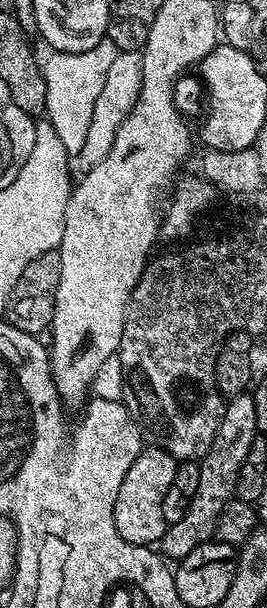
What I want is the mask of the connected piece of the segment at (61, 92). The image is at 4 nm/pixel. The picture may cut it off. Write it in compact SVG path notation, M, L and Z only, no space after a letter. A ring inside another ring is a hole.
M102 40L94 43L90 51L78 51L77 53L57 53L49 52L48 58L43 58L42 68L46 79L46 107L44 113L46 120L52 124L54 131L58 134L58 139L62 142L62 147L70 155L79 155L86 140L90 119L94 115L94 103L98 103L98 95L102 91L102 86L106 83L106 74L113 65L118 50L116 44L110 40Z

